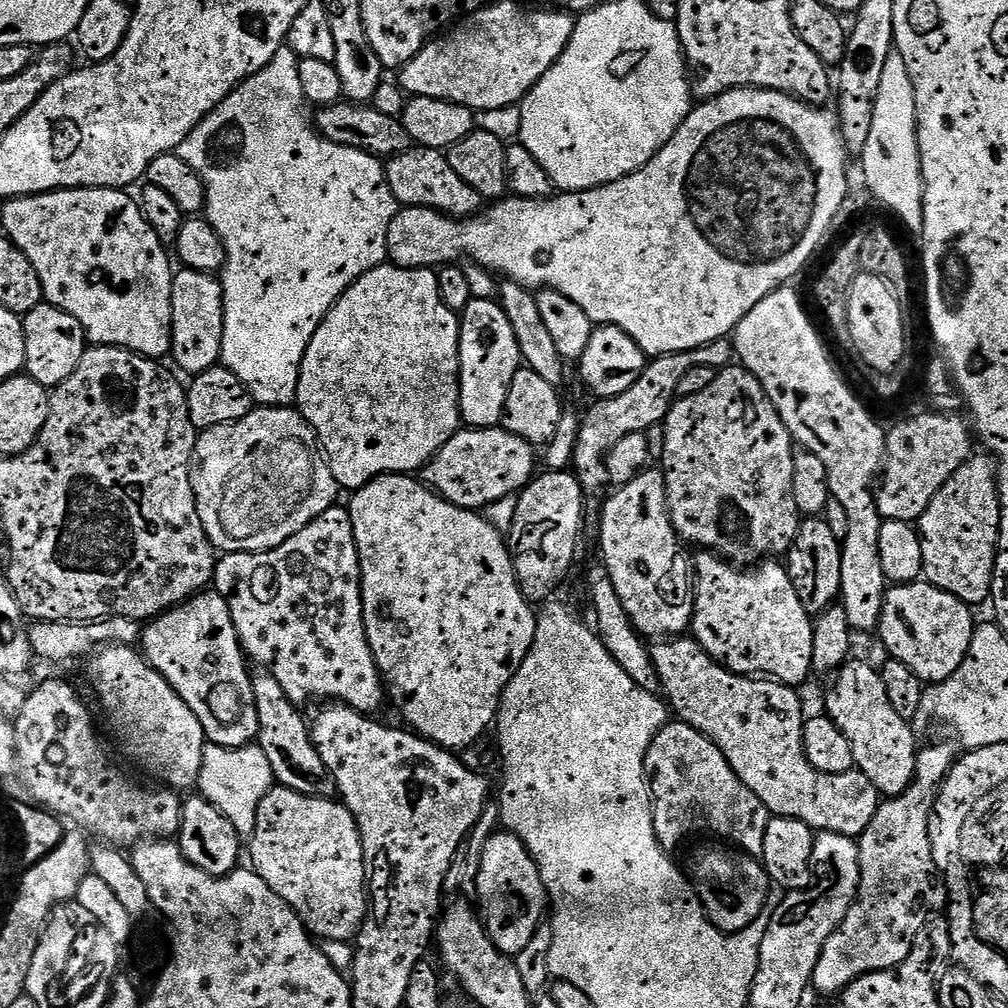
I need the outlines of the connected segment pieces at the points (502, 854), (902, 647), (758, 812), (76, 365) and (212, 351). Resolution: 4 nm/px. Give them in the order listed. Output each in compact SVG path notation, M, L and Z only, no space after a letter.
M496 831L480 853L482 862L478 870L476 896L480 904L478 912L496 949L515 958L529 945L545 919L548 892L544 889L540 871L528 853L528 847L515 833Z
M898 584L884 593L878 637L891 659L910 666L910 670L929 685L940 684L962 666L970 650L974 631L972 612L973 609L954 598L954 594L933 584Z
M669 722L650 742L644 771L652 793L654 830L665 850L678 847L687 836L713 832L720 839L717 841L727 842L750 856L762 857L770 819L768 807L734 774L730 762L726 762L722 750L710 738L686 723Z
M42 302L34 310L23 313L24 337L26 338L27 375L35 378L42 387L55 390L65 384L80 368L86 355L86 333L82 322L66 310Z
M193 268L177 271L172 277L172 327L176 364L187 374L204 372L221 363L224 350L224 285L215 275L196 272Z

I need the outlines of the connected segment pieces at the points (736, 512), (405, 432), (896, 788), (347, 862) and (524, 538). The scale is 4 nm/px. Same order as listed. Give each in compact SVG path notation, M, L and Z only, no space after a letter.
M729 366L719 369L713 376L716 377L697 396L688 396L685 400L677 399L672 409L668 411L668 419L662 425L664 431L662 471L668 491L668 513L674 530L685 545L697 544L695 546L697 549L714 552L733 566L755 566L769 558L780 558L787 554L792 549L792 543L800 529L802 517L794 502L794 458L792 457L794 441L788 433L787 426L782 422L778 410L772 405L770 398L762 390L758 378L754 378L752 372L743 366Z
M385 262L362 274L338 298L338 302L326 314L320 329L314 334L304 355L298 378L295 407L304 420L316 432L321 449L328 461L332 477L341 488L358 489L374 477L385 474L416 474L432 457L446 446L448 439L461 427L460 419L460 316L442 302L438 290L438 278L431 268L397 268Z
M849 659L835 673L831 681L832 689L828 692L826 714L835 722L838 730L846 734L850 750L854 750L856 768L864 772L870 782L874 782L881 797L891 798L906 791L916 777L918 743L912 733L913 725L904 720L902 714L896 713L894 706L890 706L890 698L879 671L856 659Z
M273 786L258 806L256 829L252 831L250 843L251 867L264 879L266 886L274 890L274 894L291 906L313 937L321 941L351 941L355 937L368 913L364 847L356 819L339 799L298 794L289 788Z
M556 470L540 474L519 493L508 533L516 580L523 596L531 604L549 601L567 576L578 550L586 499L575 473Z

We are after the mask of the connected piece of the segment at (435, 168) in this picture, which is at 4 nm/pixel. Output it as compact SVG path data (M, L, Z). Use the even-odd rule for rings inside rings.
M413 146L402 154L387 157L384 173L394 190L397 205L410 208L434 208L446 216L467 218L482 208L482 197L450 166L447 155L438 148Z

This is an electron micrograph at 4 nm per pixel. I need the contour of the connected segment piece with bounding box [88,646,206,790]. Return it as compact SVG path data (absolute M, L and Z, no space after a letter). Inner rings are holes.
M105 647L91 657L90 663L92 665L88 668L88 676L92 679L92 688L96 691L96 696L100 699L100 704L104 707L104 712L108 715L108 720L112 723L112 728L116 731L125 754L142 771L149 772L156 779L153 781L173 790L195 789L199 785L200 771L204 765L206 737L202 730L202 722L198 722L194 710L190 710L186 702L182 702L182 698L172 689L170 682L166 682L166 678L162 678L158 670L150 667L135 647Z

